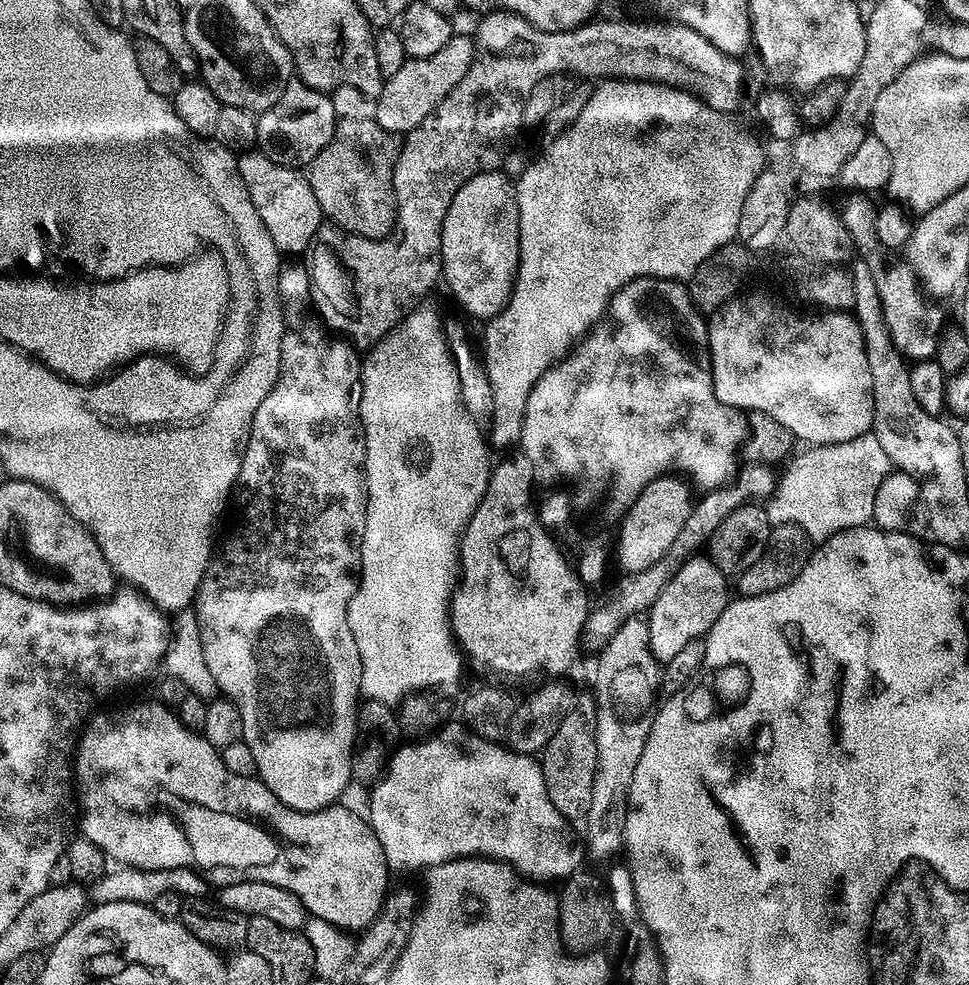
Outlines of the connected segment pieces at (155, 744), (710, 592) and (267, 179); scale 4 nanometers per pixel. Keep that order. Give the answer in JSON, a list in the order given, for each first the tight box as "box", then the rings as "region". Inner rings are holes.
[{"box":[74,700,390,934],"region":[[[144,700],[141,704],[128,704],[125,708],[114,709],[113,712],[98,712],[85,723],[76,741],[74,792],[75,795],[76,792],[80,795],[79,831],[90,842],[94,842],[94,846],[102,849],[109,861],[117,860],[117,865],[146,871],[168,870],[172,867],[193,868],[214,886],[237,884],[243,880],[270,882],[270,886],[282,886],[282,890],[290,890],[290,894],[298,894],[298,898],[304,903],[304,909],[315,919],[333,924],[335,928],[348,934],[351,932],[363,933],[365,928],[370,927],[376,921],[380,914],[380,908],[384,905],[384,897],[390,891],[390,883],[388,884],[390,869],[386,863],[386,854],[382,850],[371,824],[361,813],[359,816],[354,809],[343,808],[343,803],[340,802],[317,812],[299,812],[288,808],[260,779],[232,774],[223,764],[223,758],[218,749],[197,729],[186,727],[180,721],[177,713],[165,703],[154,702],[151,704],[150,701]]]},{"box":[646,554,730,662],"region":[[[697,554],[680,565],[680,569],[673,574],[670,582],[666,582],[662,594],[658,594],[658,598],[646,613],[650,648],[657,662],[674,658],[686,647],[686,642],[707,636],[714,622],[718,622],[718,614],[722,614],[722,610],[730,603],[728,588],[730,592],[729,577],[724,576],[722,570],[718,570],[718,566],[714,566],[714,562],[709,560],[707,555]]]},{"box":[238,150,322,254],"region":[[[259,150],[239,153],[238,174],[242,174],[242,182],[246,182],[246,190],[250,190],[250,202],[254,202],[254,210],[258,210],[258,218],[266,222],[266,231],[274,238],[274,246],[278,246],[281,254],[288,252],[307,253],[312,239],[322,227],[322,213],[318,206],[318,198],[314,198],[314,190],[310,190],[310,182],[303,171],[287,168]]]}]

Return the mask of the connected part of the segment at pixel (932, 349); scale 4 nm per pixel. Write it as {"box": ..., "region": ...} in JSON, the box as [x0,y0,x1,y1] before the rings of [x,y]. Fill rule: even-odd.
{"box":[844,216,944,362],"region":[[[844,216],[844,224],[853,239],[853,245],[859,257],[866,262],[872,271],[878,296],[882,298],[882,314],[886,318],[888,334],[900,355],[912,362],[933,359],[941,343],[940,331],[944,328],[944,312],[927,296],[929,293],[919,286],[918,277],[911,265],[892,265],[886,270],[885,249],[877,240],[876,220],[852,220]]]}

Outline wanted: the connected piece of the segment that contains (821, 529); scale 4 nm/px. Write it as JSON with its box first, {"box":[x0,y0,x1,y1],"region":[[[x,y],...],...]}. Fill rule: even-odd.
{"box":[768,434,890,542],"region":[[[869,434],[850,442],[818,444],[804,451],[808,452],[787,465],[788,470],[779,477],[777,488],[768,498],[768,521],[773,526],[798,526],[812,542],[829,540],[842,530],[865,527],[874,514],[874,496],[890,471],[882,442]]]}

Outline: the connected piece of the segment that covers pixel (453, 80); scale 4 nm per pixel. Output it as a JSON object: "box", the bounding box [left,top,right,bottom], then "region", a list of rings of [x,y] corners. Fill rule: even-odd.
{"box":[375,34,476,134],"region":[[[453,34],[438,54],[430,54],[430,58],[408,58],[393,77],[385,79],[380,95],[375,97],[378,126],[393,134],[407,134],[418,127],[426,114],[433,112],[462,82],[462,78],[466,78],[475,53],[476,45],[471,35]]]}

